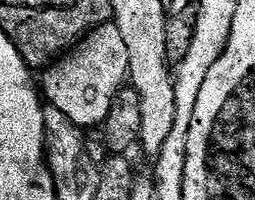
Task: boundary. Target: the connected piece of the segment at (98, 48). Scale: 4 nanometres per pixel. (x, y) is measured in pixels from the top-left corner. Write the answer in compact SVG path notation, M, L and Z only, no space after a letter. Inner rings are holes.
M109 22L98 26L94 30L90 30L84 36L80 37L75 44L72 45L70 51L67 54L61 55L55 62L47 65L43 69L42 75L44 75L44 84L42 80L42 96L45 101L51 107L62 110L62 114L66 114L66 118L70 118L70 122L74 122L77 128L81 130L89 130L95 126L103 125L106 114L110 114L110 102L114 102L114 94L118 94L118 90L125 87L126 81L128 80L128 67L130 66L130 53L126 51L126 41L122 39L122 33L118 30L118 26L115 22Z

